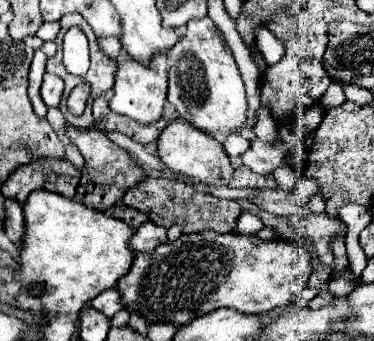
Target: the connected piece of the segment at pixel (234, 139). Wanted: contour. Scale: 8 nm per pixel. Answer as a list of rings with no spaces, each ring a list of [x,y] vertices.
[[[230,134],[228,140],[224,140],[224,148],[226,148],[228,156],[234,160],[238,160],[238,156],[248,150],[248,146],[250,146],[250,140],[244,138],[242,134]]]

